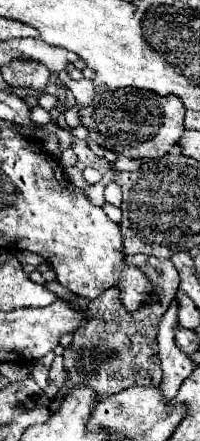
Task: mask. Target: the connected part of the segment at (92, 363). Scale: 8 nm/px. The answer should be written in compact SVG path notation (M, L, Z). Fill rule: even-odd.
M144 254L128 256L128 264L146 270L152 284L156 284L156 294L148 304L144 304L140 310L128 314L124 306L120 306L118 292L106 290L102 298L90 300L86 312L88 312L88 324L80 324L74 330L74 340L70 348L64 350L64 368L70 380L70 386L66 382L66 390L72 390L76 386L88 386L94 390L94 396L98 400L118 394L120 390L126 390L130 386L158 386L162 378L160 360L158 360L158 324L164 316L164 310L170 306L170 302L176 296L178 290L178 274L170 260L160 260ZM104 304L104 308L102 308Z

